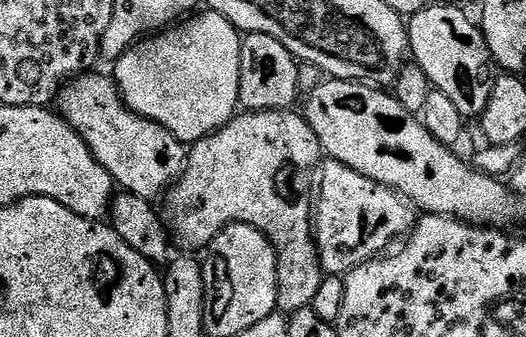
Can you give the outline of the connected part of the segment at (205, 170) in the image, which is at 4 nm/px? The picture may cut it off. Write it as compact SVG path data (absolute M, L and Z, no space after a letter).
M277 107L275 109L267 109L261 113L254 113L251 111L237 112L236 116L232 120L227 121L217 133L211 133L208 137L203 137L201 141L195 142L187 150L186 164L184 171L180 175L180 180L175 182L167 190L166 198L168 202L165 203L164 209L162 205L162 213L166 218L166 224L170 230L171 236L175 238L177 242L180 241L185 245L185 250L196 251L192 249L203 250L211 241L219 235L222 229L225 229L227 225L233 223L239 223L241 225L253 225L258 231L262 231L262 235L268 237L268 242L276 249L276 270L278 271L278 299L276 300L277 310L281 314L291 315L299 311L299 309L307 309L312 304L314 295L318 295L318 287L322 287L324 278L326 276L324 268L320 266L320 256L316 250L316 238L314 236L314 197L310 192L308 193L308 172L315 170L322 161L322 150L320 147L320 140L318 135L314 135L314 131L310 127L310 123L303 115L296 111L285 111L283 108Z

